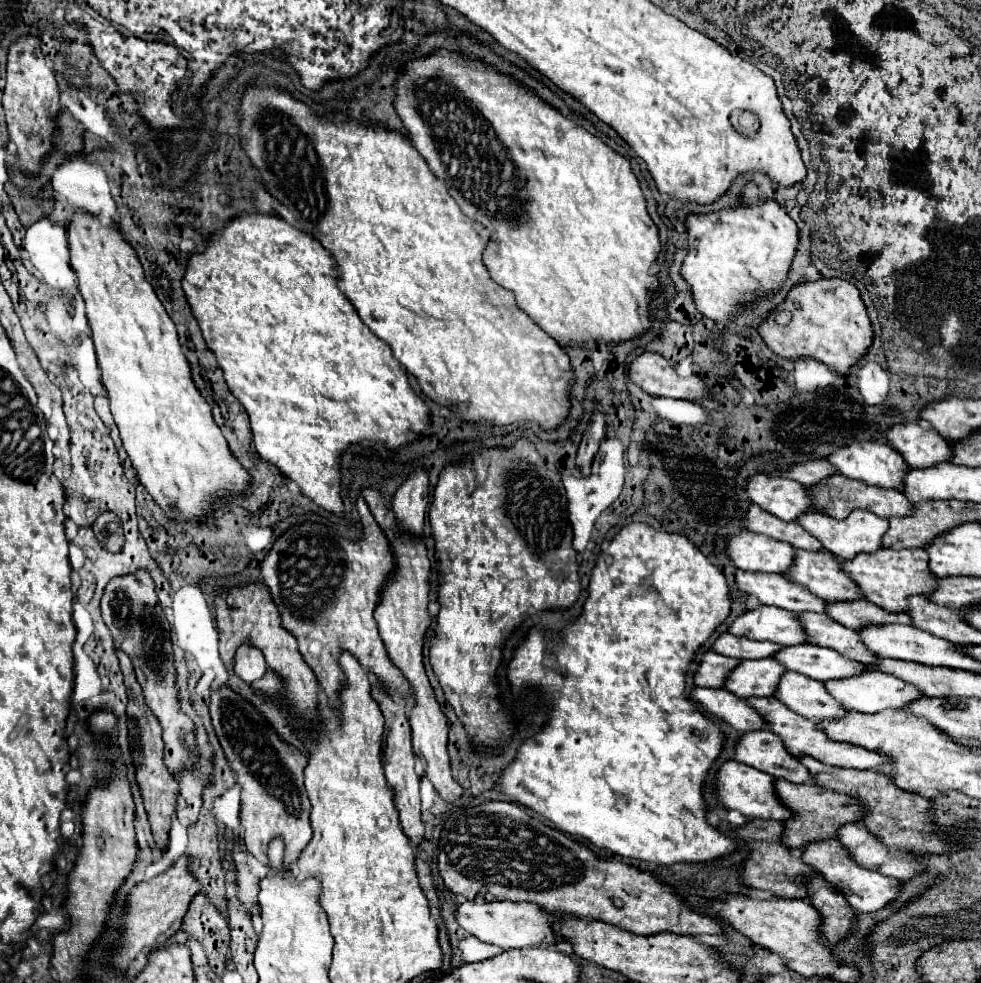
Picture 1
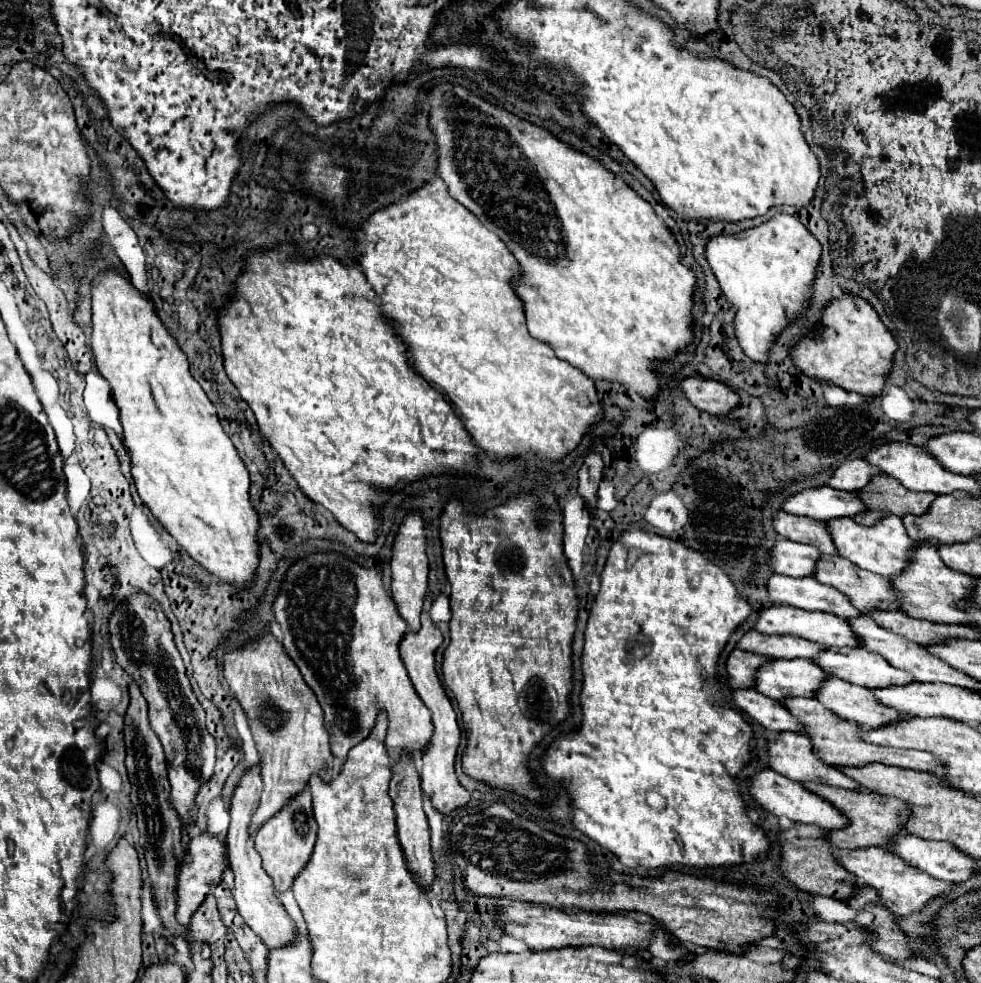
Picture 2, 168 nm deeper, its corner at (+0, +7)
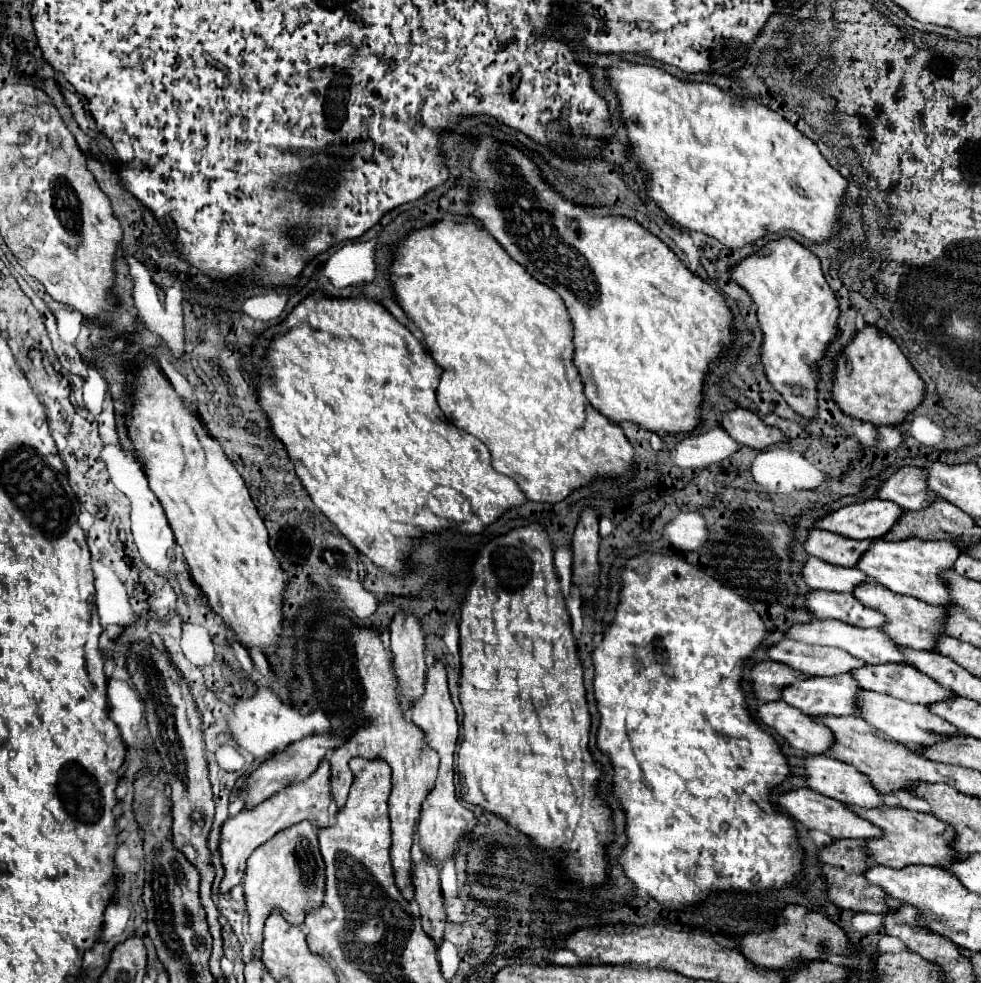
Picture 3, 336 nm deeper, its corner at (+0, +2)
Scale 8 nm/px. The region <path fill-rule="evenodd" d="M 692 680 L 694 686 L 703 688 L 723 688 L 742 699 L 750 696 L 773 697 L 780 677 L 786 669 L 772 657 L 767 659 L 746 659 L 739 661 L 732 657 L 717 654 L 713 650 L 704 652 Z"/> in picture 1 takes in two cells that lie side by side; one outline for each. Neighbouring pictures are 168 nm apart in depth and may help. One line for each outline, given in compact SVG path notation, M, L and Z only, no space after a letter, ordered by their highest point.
M713 650L704 652L701 657L700 664L698 664L696 672L692 675L696 687L722 688L726 676L739 663L738 659L717 654Z
M772 657L767 659L746 659L729 672L723 689L742 699L750 696L773 697L782 674L786 672Z

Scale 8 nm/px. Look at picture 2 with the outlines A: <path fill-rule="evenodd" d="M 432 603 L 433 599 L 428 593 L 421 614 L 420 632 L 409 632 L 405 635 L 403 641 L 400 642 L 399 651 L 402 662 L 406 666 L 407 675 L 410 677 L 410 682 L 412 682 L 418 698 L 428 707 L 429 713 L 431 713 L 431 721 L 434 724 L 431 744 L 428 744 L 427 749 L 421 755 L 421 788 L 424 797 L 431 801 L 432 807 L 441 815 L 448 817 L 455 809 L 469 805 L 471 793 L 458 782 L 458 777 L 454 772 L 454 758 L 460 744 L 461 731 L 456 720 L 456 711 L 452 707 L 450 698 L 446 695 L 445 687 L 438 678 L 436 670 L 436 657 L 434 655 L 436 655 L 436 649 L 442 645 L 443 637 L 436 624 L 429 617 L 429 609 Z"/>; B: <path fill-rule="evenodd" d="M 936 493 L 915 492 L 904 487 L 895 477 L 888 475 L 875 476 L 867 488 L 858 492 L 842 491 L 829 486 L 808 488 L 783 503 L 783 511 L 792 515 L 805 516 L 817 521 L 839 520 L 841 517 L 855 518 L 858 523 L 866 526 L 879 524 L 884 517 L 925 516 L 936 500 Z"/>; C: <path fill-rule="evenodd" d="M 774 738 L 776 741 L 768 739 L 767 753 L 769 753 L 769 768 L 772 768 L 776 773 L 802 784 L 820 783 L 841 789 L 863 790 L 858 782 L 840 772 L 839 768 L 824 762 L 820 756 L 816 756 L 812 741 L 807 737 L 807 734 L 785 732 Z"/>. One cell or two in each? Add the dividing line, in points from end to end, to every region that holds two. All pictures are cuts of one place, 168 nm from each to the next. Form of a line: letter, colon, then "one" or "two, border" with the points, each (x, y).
A: one
B: two, border (857, 492), (859, 499), (866, 508), (855, 518)
C: one

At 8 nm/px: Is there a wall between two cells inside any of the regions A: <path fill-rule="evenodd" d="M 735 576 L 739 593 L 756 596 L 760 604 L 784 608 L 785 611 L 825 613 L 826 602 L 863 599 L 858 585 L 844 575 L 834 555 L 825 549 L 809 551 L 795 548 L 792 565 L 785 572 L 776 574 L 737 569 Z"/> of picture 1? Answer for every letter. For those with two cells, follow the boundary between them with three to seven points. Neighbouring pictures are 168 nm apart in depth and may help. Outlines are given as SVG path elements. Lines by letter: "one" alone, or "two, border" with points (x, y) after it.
A: two, border (780, 574), (790, 581), (799, 583), (826, 601)

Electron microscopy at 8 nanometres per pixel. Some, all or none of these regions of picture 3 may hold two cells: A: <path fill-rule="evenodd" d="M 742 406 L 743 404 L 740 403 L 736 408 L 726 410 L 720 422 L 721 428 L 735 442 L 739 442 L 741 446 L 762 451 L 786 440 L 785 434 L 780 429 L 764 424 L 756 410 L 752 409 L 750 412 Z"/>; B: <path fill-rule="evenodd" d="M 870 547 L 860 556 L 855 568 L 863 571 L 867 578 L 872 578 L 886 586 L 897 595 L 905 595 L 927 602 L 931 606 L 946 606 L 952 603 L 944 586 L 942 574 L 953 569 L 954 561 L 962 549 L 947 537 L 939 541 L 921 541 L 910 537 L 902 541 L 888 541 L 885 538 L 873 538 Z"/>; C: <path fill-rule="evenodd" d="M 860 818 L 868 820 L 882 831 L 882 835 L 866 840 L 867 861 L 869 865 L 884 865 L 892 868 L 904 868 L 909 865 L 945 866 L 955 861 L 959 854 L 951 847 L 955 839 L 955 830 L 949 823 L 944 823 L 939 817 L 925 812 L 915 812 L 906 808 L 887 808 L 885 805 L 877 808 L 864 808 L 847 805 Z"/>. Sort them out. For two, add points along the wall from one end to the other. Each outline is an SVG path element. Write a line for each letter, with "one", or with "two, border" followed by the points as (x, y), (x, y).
A: one
B: one
C: one

